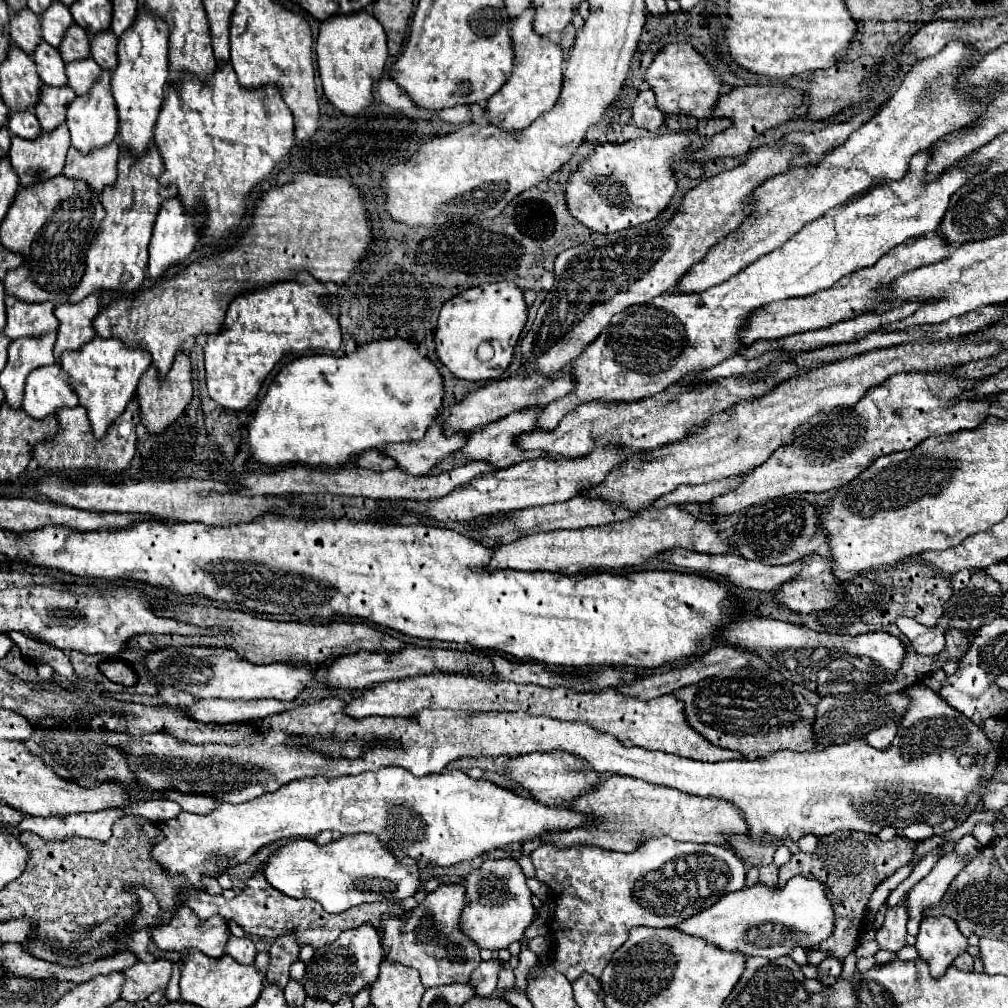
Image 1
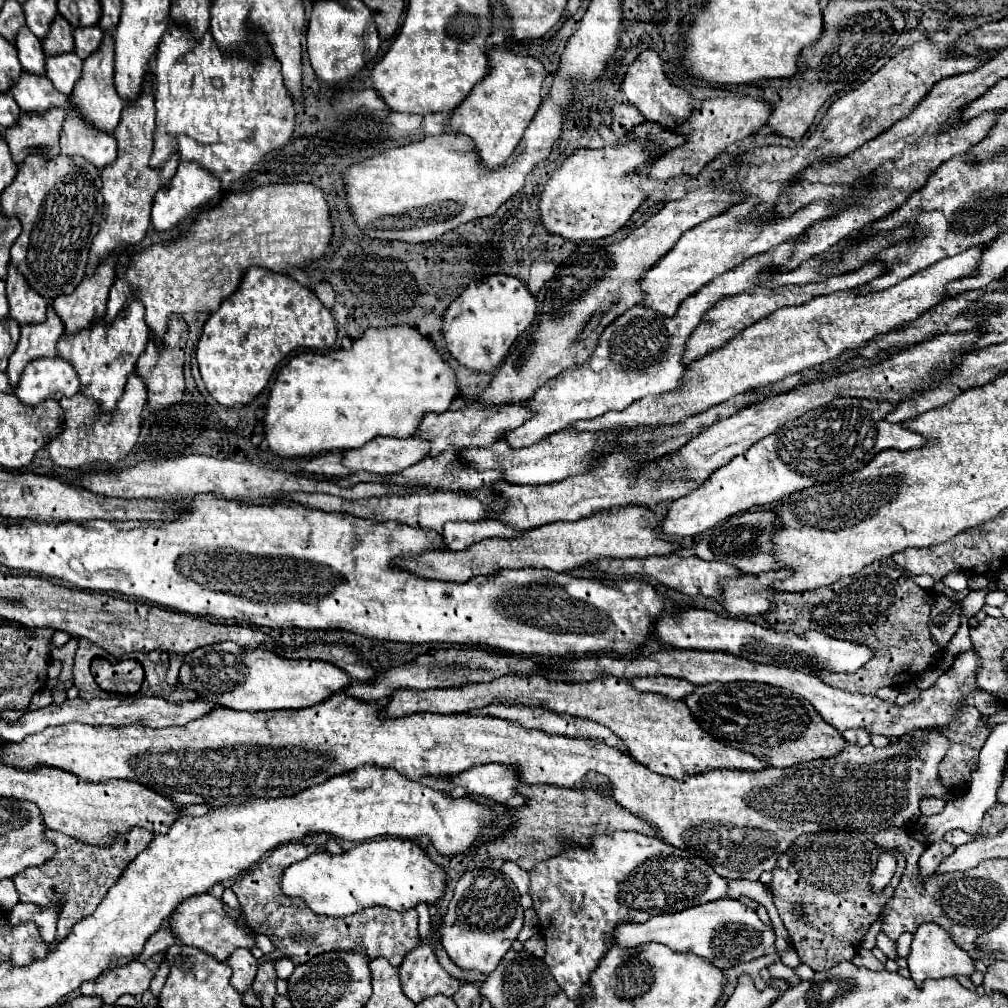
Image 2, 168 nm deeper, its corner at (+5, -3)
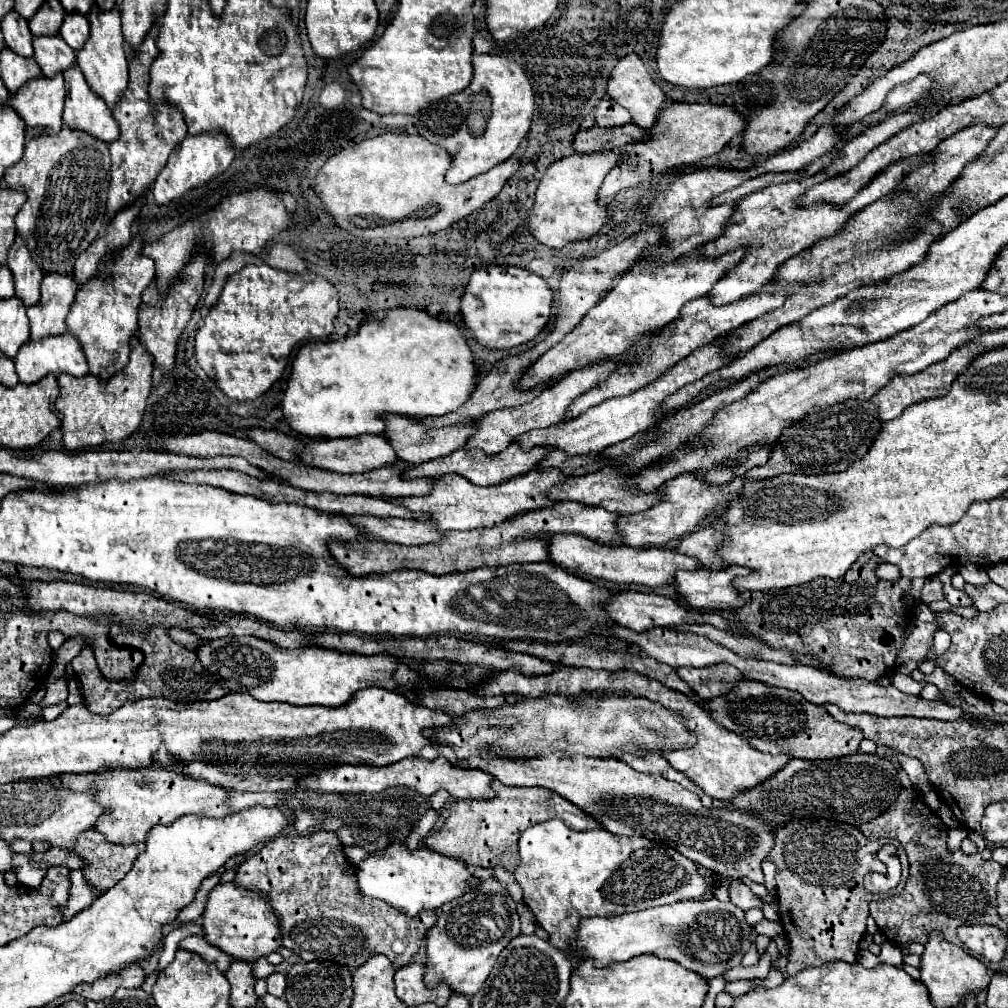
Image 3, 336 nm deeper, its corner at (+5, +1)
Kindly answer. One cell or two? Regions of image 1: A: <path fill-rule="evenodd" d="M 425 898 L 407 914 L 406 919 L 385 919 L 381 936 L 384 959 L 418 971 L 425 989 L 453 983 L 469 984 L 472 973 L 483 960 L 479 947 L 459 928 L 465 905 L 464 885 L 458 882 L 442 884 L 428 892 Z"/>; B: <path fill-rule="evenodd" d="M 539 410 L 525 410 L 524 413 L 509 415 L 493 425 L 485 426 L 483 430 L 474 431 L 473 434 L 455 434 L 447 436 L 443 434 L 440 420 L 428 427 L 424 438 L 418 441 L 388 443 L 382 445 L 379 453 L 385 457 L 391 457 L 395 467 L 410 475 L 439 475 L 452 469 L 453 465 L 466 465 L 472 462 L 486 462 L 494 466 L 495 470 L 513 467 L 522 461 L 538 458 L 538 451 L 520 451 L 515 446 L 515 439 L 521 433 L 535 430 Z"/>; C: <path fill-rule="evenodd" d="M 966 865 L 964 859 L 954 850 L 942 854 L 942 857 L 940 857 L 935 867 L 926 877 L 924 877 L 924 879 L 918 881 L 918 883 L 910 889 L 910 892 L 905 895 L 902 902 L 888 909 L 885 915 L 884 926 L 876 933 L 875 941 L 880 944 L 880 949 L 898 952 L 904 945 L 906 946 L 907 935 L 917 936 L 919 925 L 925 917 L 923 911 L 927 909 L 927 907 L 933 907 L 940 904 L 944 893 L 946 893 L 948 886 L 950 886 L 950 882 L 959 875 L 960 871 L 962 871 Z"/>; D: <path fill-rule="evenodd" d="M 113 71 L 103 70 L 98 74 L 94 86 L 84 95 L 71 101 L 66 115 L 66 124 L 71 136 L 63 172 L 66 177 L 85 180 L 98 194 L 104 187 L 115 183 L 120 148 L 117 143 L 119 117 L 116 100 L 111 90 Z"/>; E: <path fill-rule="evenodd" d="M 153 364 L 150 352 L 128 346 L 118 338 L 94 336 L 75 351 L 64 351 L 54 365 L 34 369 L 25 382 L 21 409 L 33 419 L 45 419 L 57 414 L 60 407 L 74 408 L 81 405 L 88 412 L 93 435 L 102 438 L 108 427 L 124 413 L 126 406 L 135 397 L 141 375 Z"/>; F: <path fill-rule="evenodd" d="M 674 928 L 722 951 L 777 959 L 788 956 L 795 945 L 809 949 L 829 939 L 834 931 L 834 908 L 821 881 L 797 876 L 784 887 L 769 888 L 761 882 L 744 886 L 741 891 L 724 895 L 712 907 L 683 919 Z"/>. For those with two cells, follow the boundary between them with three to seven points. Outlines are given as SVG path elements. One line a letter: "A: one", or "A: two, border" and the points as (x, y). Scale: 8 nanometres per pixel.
A: one
B: two, border (467, 436), (465, 442), (460, 447), (439, 460), (426, 473)
C: two, border (908, 893), (906, 915), (906, 931), (908, 934)
D: two, border (116, 140), (86, 152), (71, 146)
E: two, border (58, 361), (61, 368), (69, 376), (71, 386), (78, 397), (79, 403)
F: one

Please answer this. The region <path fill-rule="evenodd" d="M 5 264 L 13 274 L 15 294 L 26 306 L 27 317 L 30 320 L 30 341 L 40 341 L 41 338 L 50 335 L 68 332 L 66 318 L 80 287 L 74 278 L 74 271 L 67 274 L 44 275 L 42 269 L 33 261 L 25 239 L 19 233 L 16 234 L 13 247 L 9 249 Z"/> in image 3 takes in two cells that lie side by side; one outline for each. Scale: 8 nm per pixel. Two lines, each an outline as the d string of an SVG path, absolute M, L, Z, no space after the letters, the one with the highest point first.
M16 234L13 247L9 249L6 265L14 278L14 289L17 297L26 307L35 306L40 300L40 285L44 273L38 264L33 261L26 246L25 239Z
M74 271L44 275L40 285L39 303L26 307L30 320L30 341L40 341L50 335L68 332L66 318L79 287Z

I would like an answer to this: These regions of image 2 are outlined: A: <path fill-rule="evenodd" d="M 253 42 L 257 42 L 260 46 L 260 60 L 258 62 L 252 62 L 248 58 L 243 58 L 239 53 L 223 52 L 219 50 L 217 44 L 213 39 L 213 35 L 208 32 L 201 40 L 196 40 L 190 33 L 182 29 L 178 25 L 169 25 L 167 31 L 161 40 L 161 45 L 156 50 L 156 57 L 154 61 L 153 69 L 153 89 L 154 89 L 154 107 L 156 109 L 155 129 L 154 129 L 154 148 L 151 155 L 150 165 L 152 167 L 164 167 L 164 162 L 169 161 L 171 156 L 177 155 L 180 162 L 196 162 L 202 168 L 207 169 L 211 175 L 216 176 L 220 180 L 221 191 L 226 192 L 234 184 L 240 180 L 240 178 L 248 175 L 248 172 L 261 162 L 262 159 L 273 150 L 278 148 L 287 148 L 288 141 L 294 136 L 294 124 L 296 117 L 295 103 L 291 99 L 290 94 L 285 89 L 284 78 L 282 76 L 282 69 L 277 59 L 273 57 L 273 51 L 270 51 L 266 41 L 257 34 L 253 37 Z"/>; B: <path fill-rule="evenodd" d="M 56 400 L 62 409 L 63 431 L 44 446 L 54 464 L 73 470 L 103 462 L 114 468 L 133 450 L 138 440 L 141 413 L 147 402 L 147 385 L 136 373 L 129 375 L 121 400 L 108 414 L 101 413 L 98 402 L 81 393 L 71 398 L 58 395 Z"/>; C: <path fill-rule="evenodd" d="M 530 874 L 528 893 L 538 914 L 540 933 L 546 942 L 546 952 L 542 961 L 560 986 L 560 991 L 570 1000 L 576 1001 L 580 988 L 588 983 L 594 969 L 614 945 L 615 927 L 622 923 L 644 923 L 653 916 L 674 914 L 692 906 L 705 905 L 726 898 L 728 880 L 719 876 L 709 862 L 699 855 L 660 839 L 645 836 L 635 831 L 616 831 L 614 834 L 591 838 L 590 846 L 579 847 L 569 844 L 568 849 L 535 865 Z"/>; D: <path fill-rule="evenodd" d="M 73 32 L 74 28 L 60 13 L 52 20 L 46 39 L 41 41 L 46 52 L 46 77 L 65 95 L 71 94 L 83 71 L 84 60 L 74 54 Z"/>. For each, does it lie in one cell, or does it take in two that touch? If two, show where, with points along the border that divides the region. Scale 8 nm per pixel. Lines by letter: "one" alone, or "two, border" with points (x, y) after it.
A: one
B: one
C: one
D: two, border (73, 52), (61, 52), (46, 57)

